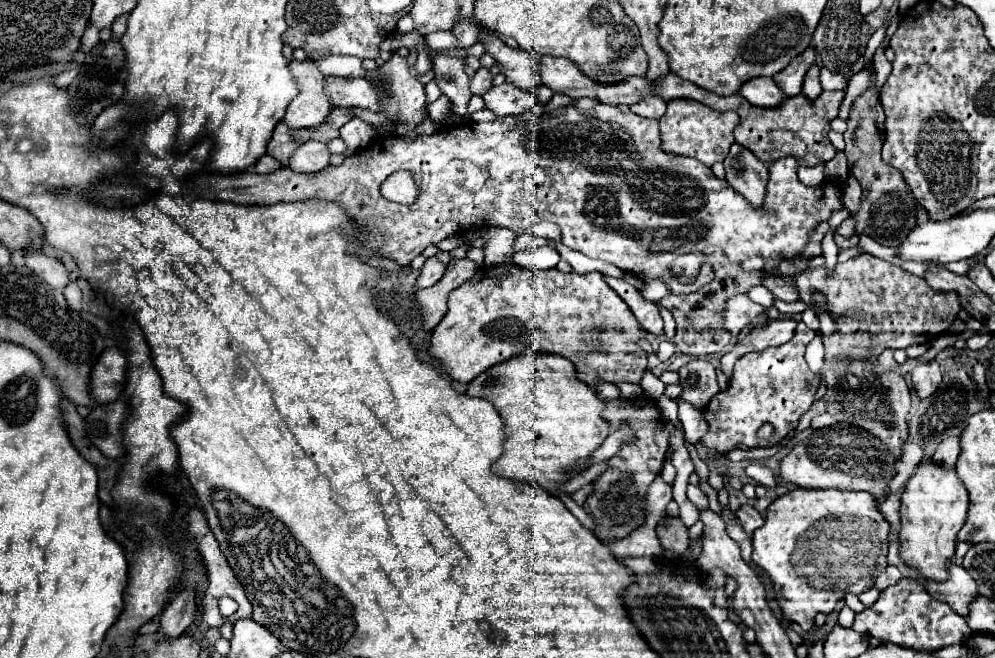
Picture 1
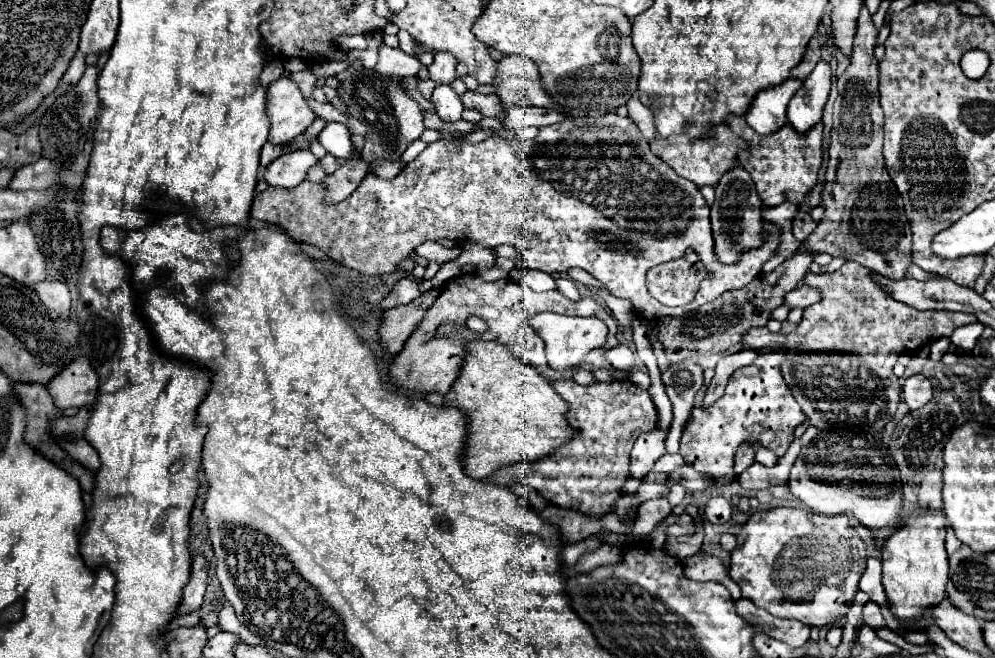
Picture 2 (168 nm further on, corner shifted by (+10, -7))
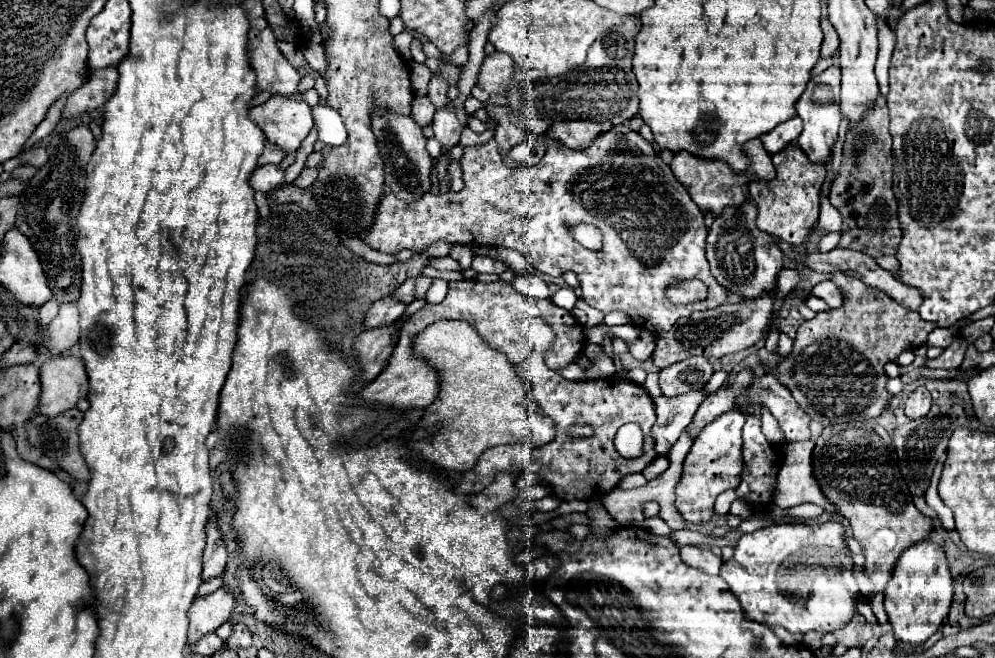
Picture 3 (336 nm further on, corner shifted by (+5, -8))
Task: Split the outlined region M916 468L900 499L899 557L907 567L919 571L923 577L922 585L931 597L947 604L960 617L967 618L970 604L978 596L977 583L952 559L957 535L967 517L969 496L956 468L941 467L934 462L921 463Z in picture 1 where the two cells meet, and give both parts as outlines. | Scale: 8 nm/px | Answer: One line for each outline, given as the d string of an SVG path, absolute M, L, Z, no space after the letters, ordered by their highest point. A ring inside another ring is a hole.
M934 462L921 463L916 468L900 499L899 557L907 567L919 571L922 581L947 582L948 564L954 558L957 535L967 517L969 496L956 468L941 467Z
M953 561L948 564L948 576L947 582L924 580L922 585L931 597L947 604L960 617L967 618L970 604L978 596L977 583Z

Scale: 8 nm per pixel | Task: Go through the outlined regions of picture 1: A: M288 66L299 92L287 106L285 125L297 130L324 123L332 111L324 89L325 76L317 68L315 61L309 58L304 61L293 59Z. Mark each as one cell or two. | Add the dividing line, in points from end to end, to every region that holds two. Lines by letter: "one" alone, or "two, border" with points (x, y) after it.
A: one

